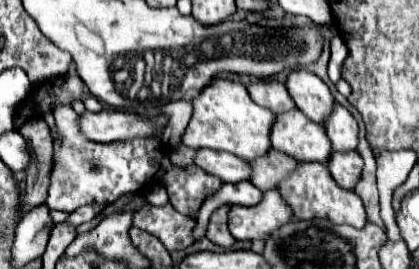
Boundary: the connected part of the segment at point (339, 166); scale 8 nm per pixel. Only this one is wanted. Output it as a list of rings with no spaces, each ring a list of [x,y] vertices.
[[[356,150],[350,152],[332,152],[328,160],[328,170],[334,176],[334,180],[346,188],[352,190],[360,178],[362,172],[362,158]]]

